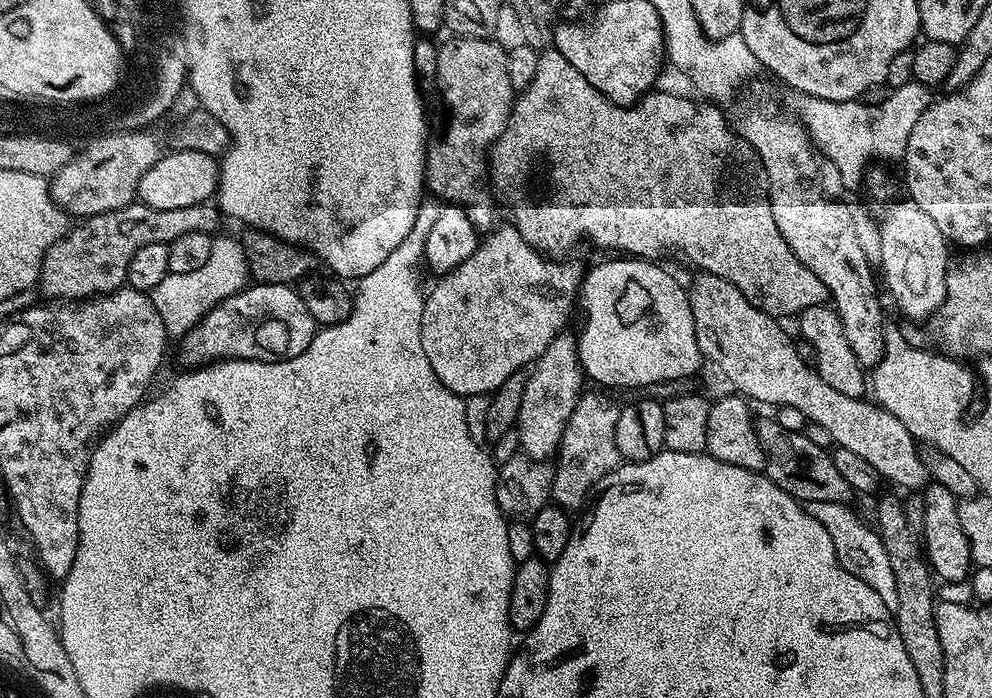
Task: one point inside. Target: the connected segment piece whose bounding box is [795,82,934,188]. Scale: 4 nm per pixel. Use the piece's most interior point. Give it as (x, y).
(850, 134)

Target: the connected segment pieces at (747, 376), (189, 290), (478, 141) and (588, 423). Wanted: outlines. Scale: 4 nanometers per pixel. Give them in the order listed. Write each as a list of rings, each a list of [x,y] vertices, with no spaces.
[[[700,272],[692,280],[688,301],[694,314],[696,341],[700,355],[708,360],[733,384],[735,391],[749,401],[777,404],[801,412],[812,424],[817,424],[833,441],[835,447],[845,448],[858,458],[866,458],[870,466],[885,481],[903,490],[923,490],[930,477],[918,449],[915,436],[885,408],[867,399],[847,396],[830,386],[800,356],[800,348],[792,345],[779,319],[769,316],[752,303],[730,282],[709,272]]]
[[[223,236],[213,239],[210,258],[206,258],[206,263],[198,266],[198,270],[190,270],[190,274],[169,272],[150,294],[169,337],[183,337],[215,304],[230,298],[235,292],[240,292],[249,283],[247,258],[241,241]]]
[[[473,36],[448,38],[445,44],[439,45],[438,78],[434,85],[440,91],[440,121],[435,121],[424,149],[424,182],[429,193],[432,192],[440,202],[459,204],[468,209],[468,216],[478,230],[493,227],[492,198],[490,187],[489,152],[495,141],[502,135],[508,124],[508,116],[513,110],[514,89],[510,82],[510,74],[506,74],[507,51],[495,44],[495,39],[479,40]]]
[[[581,395],[574,414],[570,414],[554,460],[552,500],[565,510],[583,509],[600,481],[606,479],[622,463],[618,442],[614,438],[621,405],[611,404],[604,396],[588,395]]]

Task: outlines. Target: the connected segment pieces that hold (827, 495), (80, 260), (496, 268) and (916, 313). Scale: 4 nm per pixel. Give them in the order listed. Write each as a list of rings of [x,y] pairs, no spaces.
[[[757,419],[756,433],[764,451],[763,475],[786,490],[786,494],[801,502],[813,500],[844,504],[847,501],[847,496],[850,496],[848,483],[842,474],[838,474],[827,447],[824,449],[800,432],[787,432],[776,420]]]
[[[133,202],[106,214],[89,216],[77,223],[80,224],[77,228],[76,225],[69,227],[68,233],[46,250],[40,264],[38,288],[52,302],[79,302],[115,292],[116,289],[125,287],[134,250],[177,240],[187,232],[219,233],[220,220],[222,221],[222,213],[212,202],[186,206],[182,210],[158,210]]]
[[[515,226],[493,227],[480,244],[453,272],[439,277],[424,298],[422,310],[422,350],[430,362],[430,370],[454,394],[465,398],[486,396],[496,391],[516,372],[535,364],[546,346],[565,331],[564,323],[578,304],[582,268],[541,254],[524,240]]]
[[[901,198],[884,216],[880,224],[880,268],[884,271],[884,280],[888,283],[888,292],[894,303],[900,307],[904,316],[912,320],[924,320],[935,314],[942,305],[944,297],[948,295],[948,256],[949,241],[945,240],[942,230],[913,200]]]

